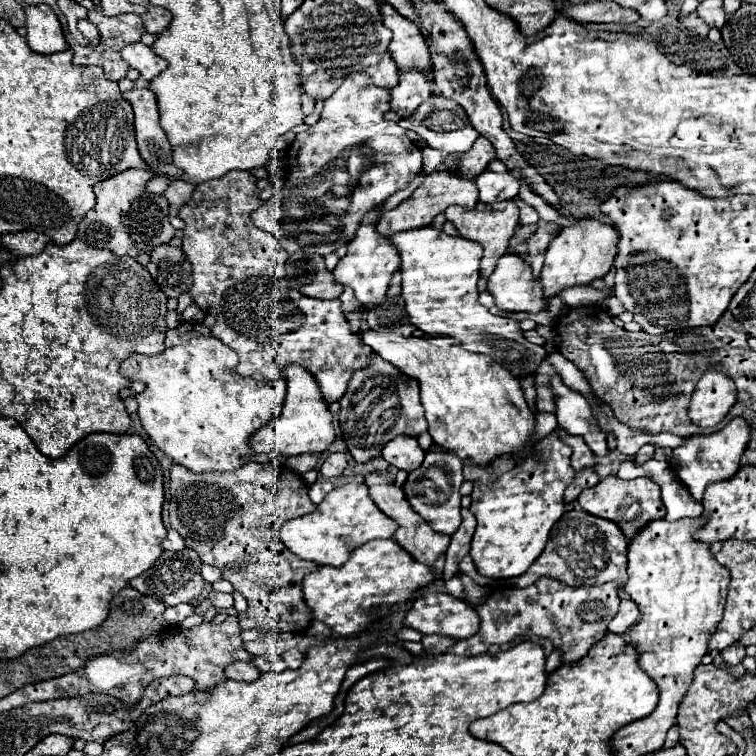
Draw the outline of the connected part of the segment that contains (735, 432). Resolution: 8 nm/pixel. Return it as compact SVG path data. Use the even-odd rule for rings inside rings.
M737 416L719 432L685 438L685 442L673 450L673 456L669 460L669 468L689 488L691 496L697 502L701 502L705 486L709 486L713 482L723 482L723 480L729 480L735 476L735 472L741 466L739 460L741 460L741 456L749 444L749 440L751 440L751 426L745 418Z

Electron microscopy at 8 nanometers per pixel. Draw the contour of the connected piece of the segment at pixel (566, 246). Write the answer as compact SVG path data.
M581 218L573 224L563 226L545 252L545 264L541 272L545 298L551 298L555 292L563 288L587 286L591 280L605 276L613 266L613 258L617 254L617 240L617 230L595 218Z

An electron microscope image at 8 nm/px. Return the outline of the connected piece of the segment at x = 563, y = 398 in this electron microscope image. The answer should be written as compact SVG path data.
M557 374L551 376L551 390L555 394L555 414L557 414L559 426L571 434L583 436L587 446L599 458L607 456L609 454L607 440L605 440L603 432L599 432L599 428L591 416L591 408L589 408L587 400L579 392L567 388Z

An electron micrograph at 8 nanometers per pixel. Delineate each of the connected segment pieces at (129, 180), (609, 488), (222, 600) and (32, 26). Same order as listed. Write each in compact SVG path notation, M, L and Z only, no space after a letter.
M125 170L93 186L97 204L85 214L79 224L77 238L93 248L111 250L117 256L139 256L151 254L157 246L167 244L173 238L173 226L169 224L167 198L161 194L145 192L145 184L153 178L151 170Z
M611 474L611 476L603 478L599 484L585 488L579 494L577 502L585 512L589 512L593 516L617 522L617 526L623 530L623 534L627 538L633 538L635 532L639 532L639 526L645 526L647 522L665 516L665 506L661 502L661 490L647 476L635 478L635 480L621 480L619 476Z
M213 594L211 602L217 610L229 610L233 608L233 596L231 594Z
M47 4L25 6L25 28L27 28L27 44L33 52L53 54L67 48L65 36L61 32L61 24L55 12Z

